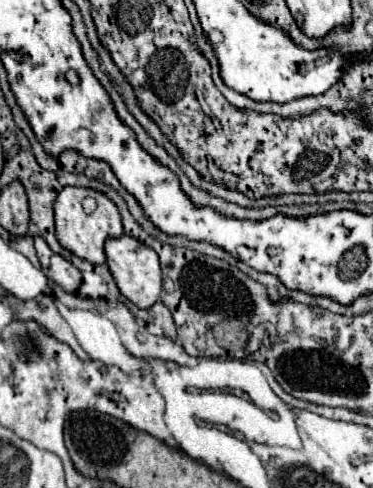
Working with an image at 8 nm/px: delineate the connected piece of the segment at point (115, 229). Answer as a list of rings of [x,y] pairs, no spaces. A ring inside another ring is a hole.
[[[67,186],[59,192],[57,202],[55,202],[55,234],[65,250],[75,254],[81,260],[87,260],[91,264],[105,264],[105,254],[103,254],[103,244],[107,238],[117,238],[123,236],[123,226],[121,226],[121,216],[117,206],[101,192],[95,192],[91,188],[73,188]],[[83,198],[95,198],[97,208],[91,214],[85,214],[81,202]]]

